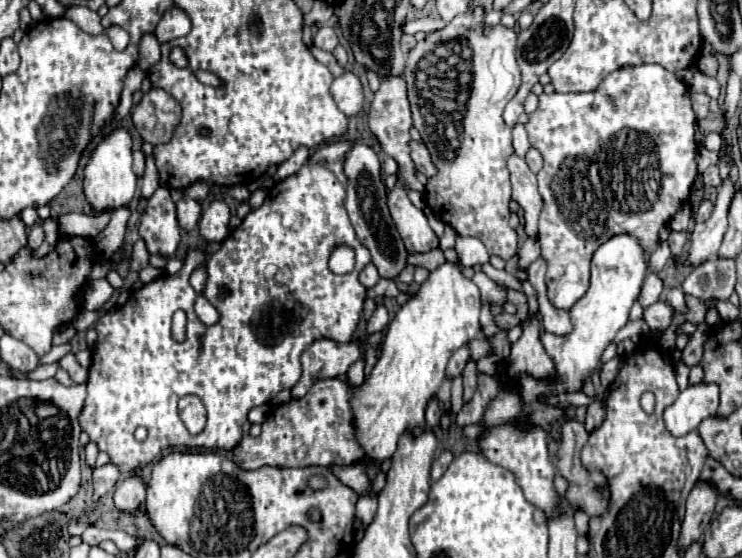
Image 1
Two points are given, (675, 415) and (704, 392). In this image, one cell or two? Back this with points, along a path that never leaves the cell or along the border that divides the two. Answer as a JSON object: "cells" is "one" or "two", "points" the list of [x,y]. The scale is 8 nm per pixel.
{"cells":"one","points":[[685,398]]}

